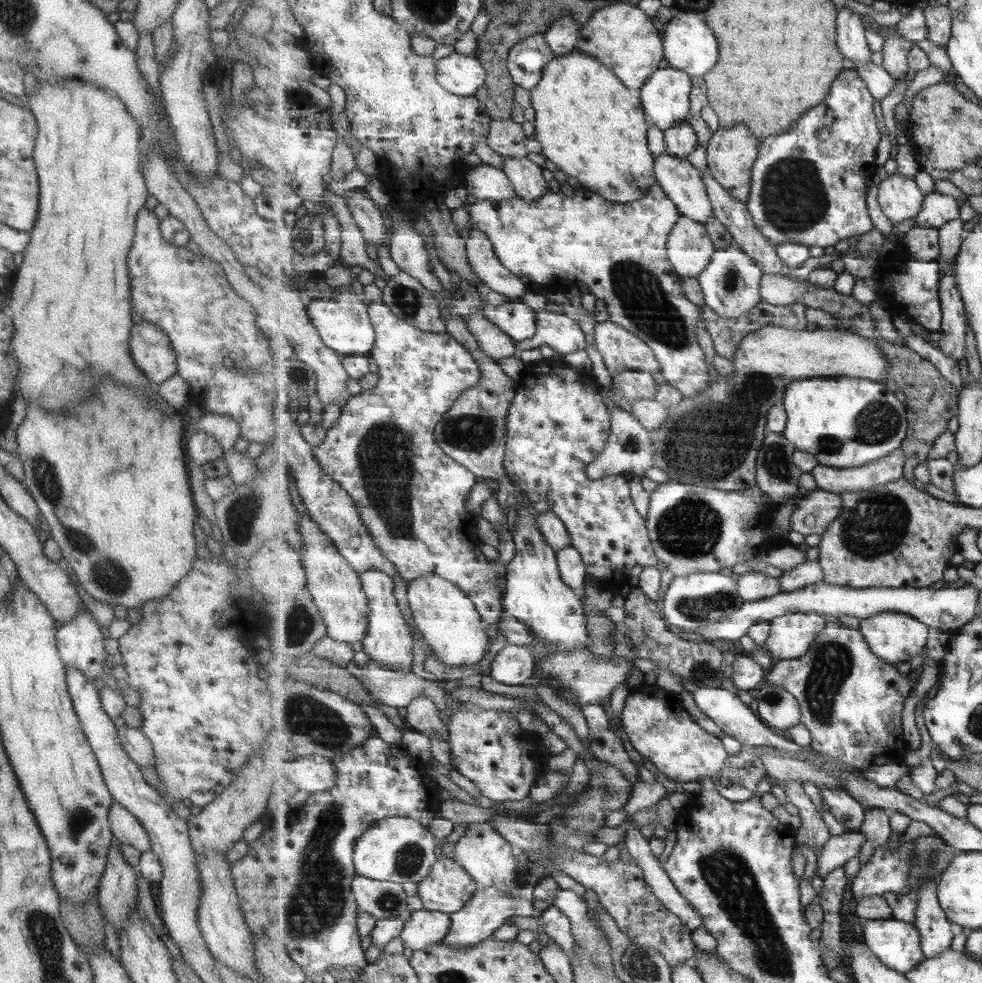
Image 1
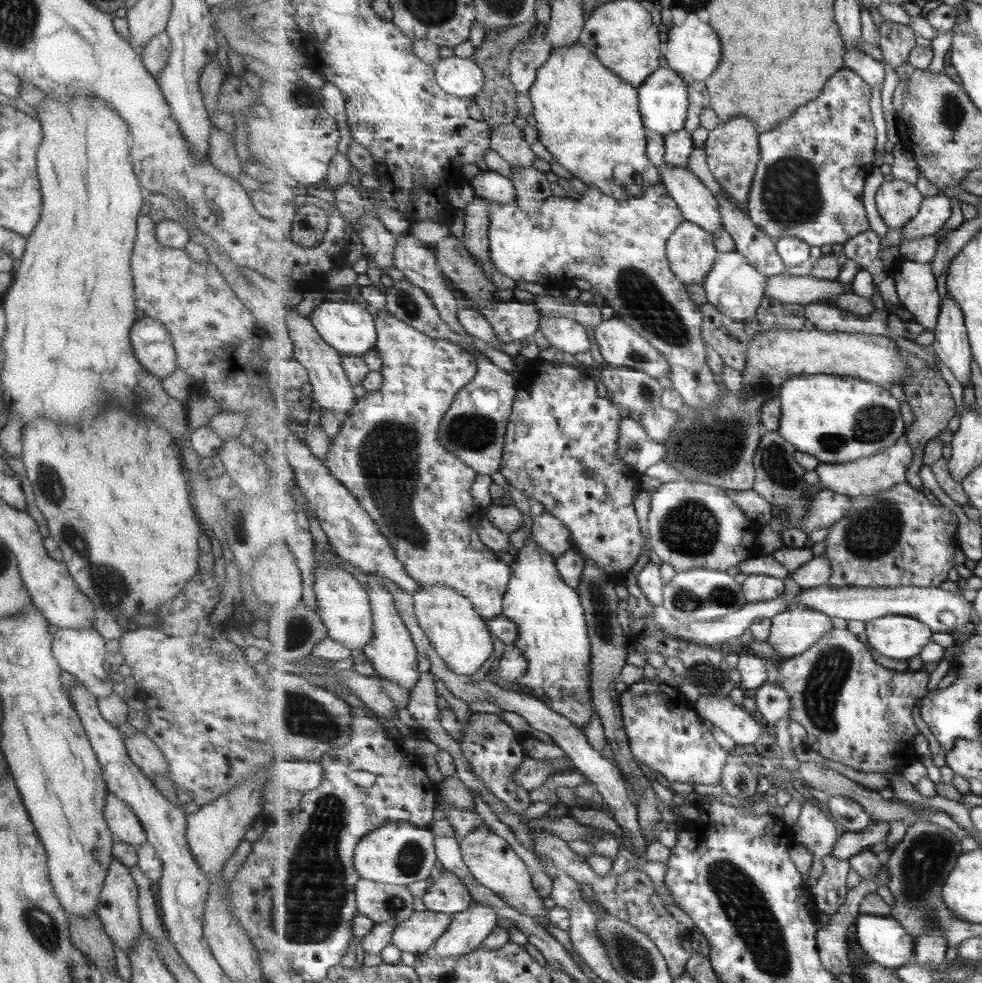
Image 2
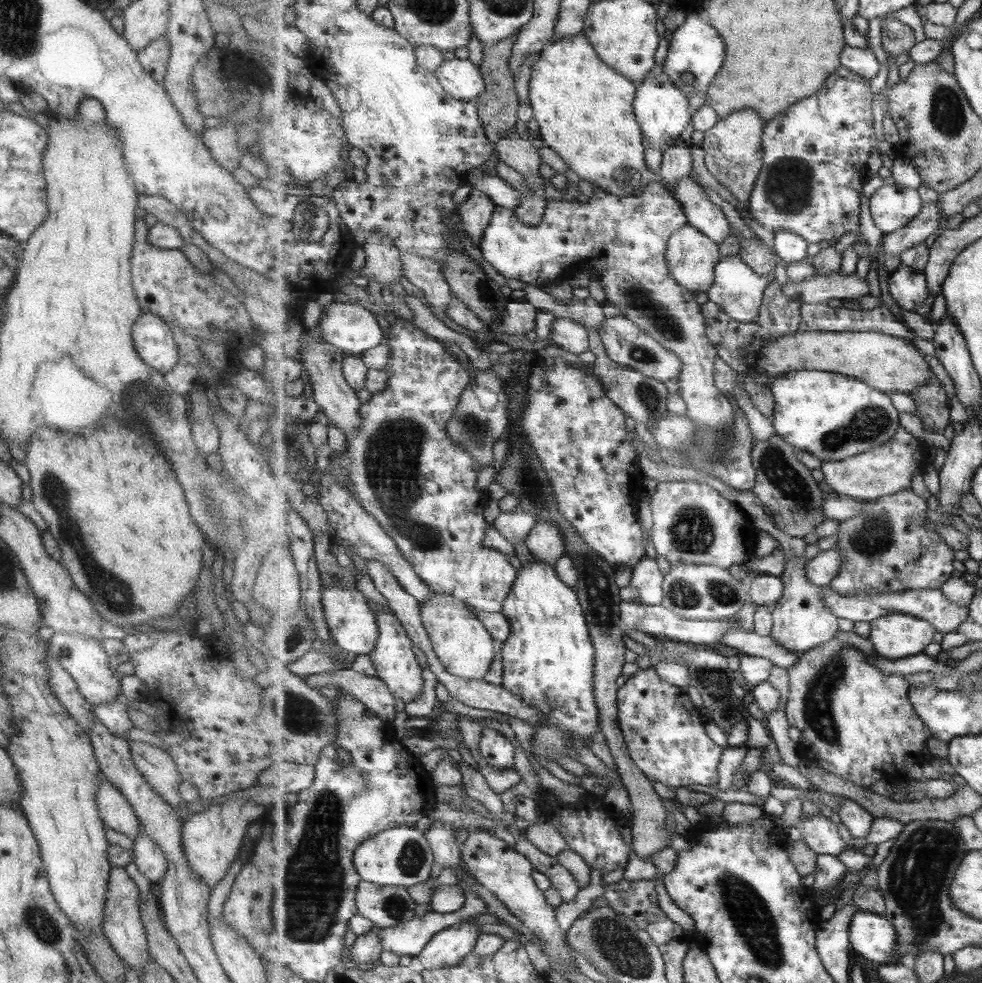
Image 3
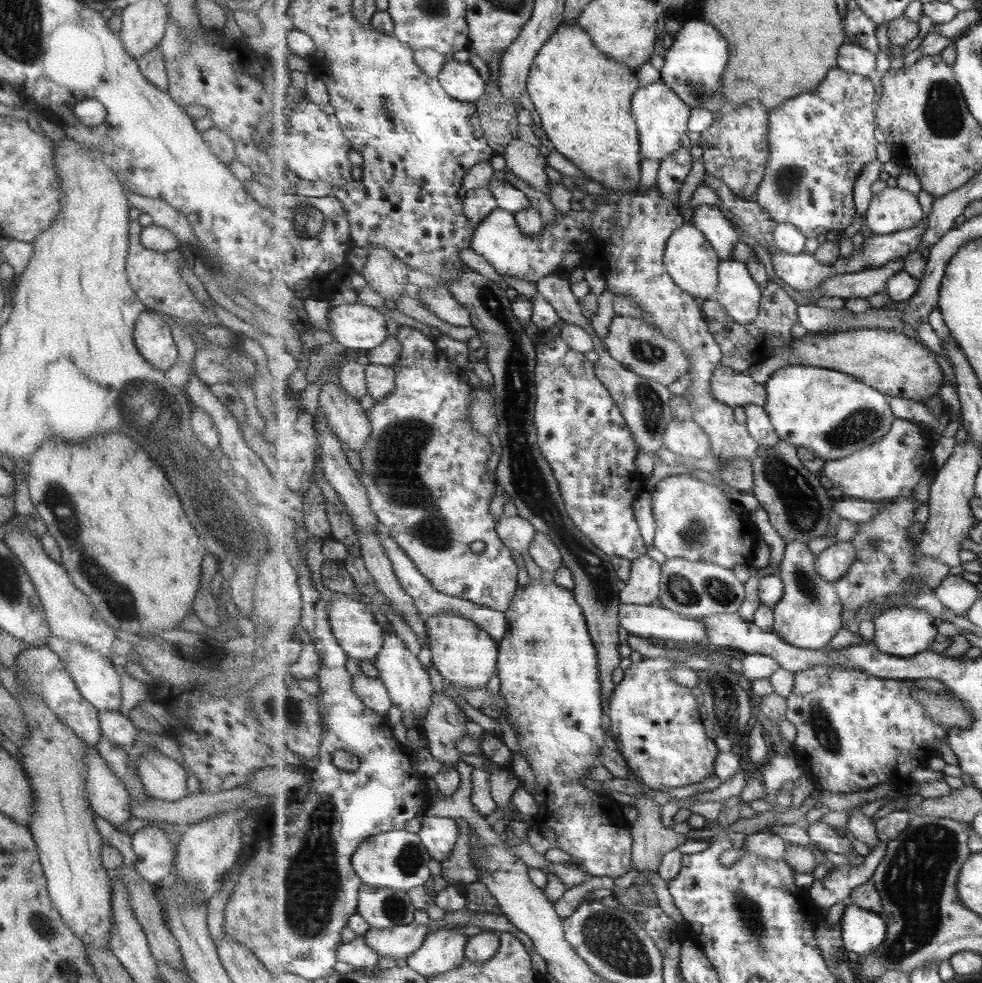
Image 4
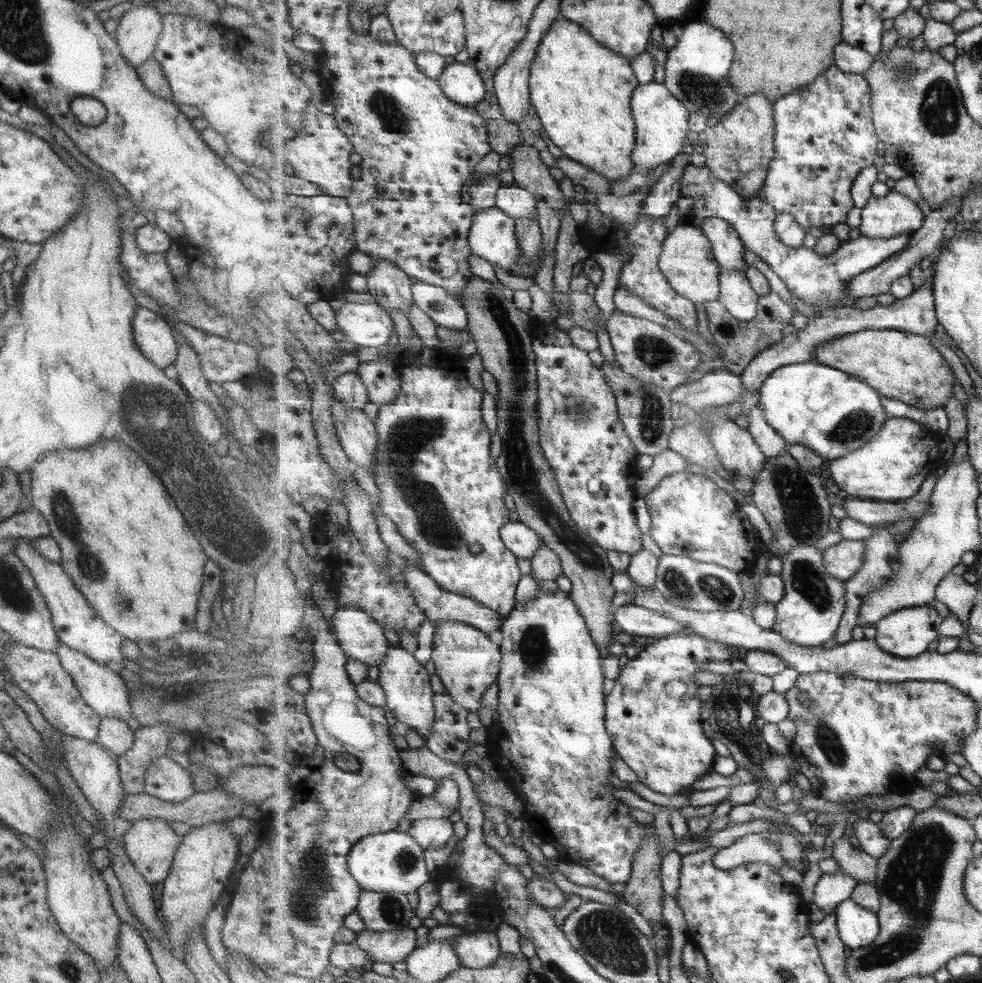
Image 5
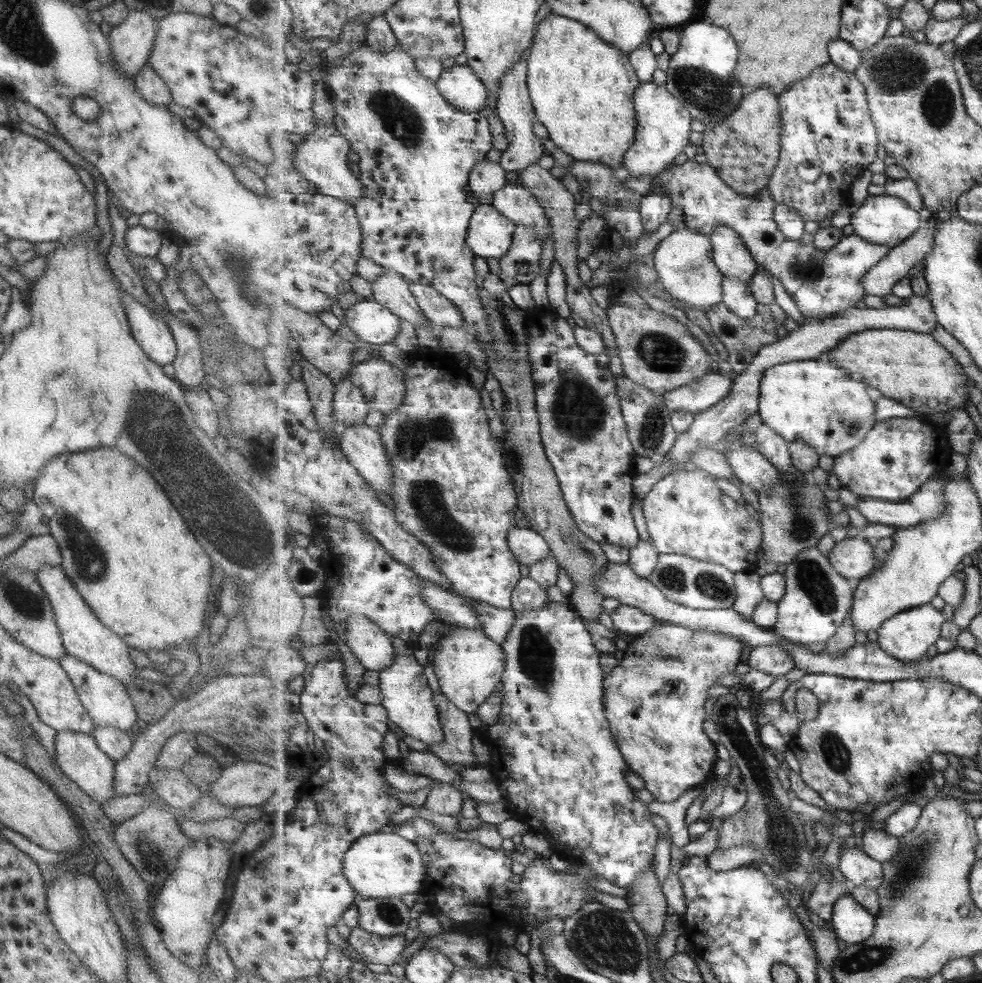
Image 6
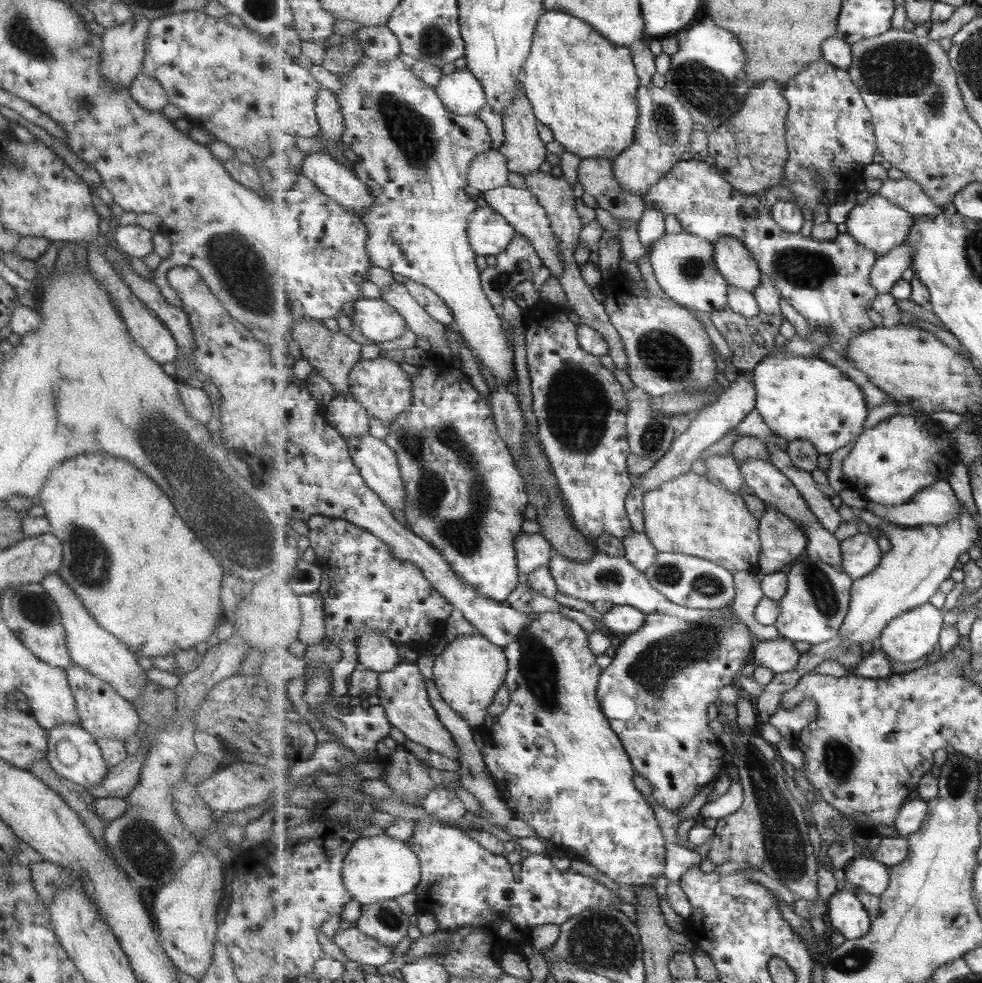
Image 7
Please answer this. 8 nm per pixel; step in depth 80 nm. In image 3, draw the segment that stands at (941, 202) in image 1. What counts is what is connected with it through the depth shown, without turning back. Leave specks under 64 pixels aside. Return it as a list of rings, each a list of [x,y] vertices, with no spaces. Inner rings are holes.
[[[938,201],[924,203],[922,213],[914,221],[894,233],[885,233],[882,238],[882,254],[901,256],[906,250],[923,244],[940,226]]]

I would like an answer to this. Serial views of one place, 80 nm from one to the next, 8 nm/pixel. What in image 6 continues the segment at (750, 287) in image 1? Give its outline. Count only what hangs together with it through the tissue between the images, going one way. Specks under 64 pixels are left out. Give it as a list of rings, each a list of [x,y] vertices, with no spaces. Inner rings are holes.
[[[725,278],[723,282],[723,303],[737,316],[751,319],[757,315],[759,302],[752,289],[743,281]]]

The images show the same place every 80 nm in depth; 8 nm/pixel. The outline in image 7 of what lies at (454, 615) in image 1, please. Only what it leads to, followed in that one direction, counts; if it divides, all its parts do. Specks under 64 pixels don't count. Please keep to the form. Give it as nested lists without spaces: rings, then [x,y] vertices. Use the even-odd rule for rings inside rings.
[[[479,632],[457,636],[449,642],[445,651],[438,654],[433,666],[433,679],[447,704],[458,712],[474,730],[484,729],[485,718],[490,713],[490,706],[498,698],[499,689],[506,682],[510,669],[506,651],[487,640]]]

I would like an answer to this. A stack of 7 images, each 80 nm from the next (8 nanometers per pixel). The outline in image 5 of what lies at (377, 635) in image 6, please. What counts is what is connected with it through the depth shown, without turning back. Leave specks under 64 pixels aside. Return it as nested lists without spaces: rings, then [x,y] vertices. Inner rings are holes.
[[[354,604],[337,609],[333,618],[335,636],[347,656],[380,668],[390,652],[383,626]]]

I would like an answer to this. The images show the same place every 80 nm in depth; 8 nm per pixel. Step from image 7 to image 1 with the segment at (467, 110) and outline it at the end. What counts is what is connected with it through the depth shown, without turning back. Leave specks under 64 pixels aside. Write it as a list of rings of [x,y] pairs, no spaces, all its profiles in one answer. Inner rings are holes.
[[[453,52],[437,60],[438,82],[451,94],[476,96],[485,85],[487,72],[481,61],[473,55]]]

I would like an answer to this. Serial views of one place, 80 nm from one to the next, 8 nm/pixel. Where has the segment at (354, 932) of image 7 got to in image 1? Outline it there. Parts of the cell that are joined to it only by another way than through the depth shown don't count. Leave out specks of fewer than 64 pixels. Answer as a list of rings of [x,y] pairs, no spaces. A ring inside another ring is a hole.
[[[425,908],[411,912],[400,938],[405,948],[425,950],[441,943],[450,932],[451,915]]]

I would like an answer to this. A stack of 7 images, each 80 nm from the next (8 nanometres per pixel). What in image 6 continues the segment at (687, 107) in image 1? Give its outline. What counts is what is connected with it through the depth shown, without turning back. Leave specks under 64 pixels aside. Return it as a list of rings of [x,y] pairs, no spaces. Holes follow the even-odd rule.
[[[653,82],[643,83],[636,90],[634,99],[638,114],[638,131],[635,144],[626,152],[623,166],[631,176],[658,176],[666,168],[669,169],[671,162],[679,154],[683,154],[683,150],[691,143],[693,117],[682,99],[671,94],[666,86],[658,86]]]

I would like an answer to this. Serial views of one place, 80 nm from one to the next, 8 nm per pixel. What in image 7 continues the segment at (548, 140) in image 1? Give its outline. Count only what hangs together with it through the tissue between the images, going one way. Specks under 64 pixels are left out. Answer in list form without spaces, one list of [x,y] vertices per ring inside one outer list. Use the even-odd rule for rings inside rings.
[[[563,9],[544,10],[534,32],[532,51],[524,64],[522,86],[534,108],[534,115],[551,127],[556,141],[567,152],[579,158],[605,157],[616,159],[636,139],[639,124],[638,90],[641,82],[631,50],[617,46],[595,30],[591,23]]]

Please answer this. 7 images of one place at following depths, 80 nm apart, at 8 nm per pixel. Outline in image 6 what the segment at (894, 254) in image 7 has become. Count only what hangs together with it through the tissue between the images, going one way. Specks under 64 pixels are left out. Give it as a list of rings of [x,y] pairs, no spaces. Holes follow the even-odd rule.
[[[932,215],[925,225],[913,236],[893,247],[888,255],[877,264],[863,279],[863,288],[867,295],[887,297],[893,293],[895,286],[908,277],[909,270],[915,268],[919,262],[924,262],[931,252],[936,224],[941,221]]]

